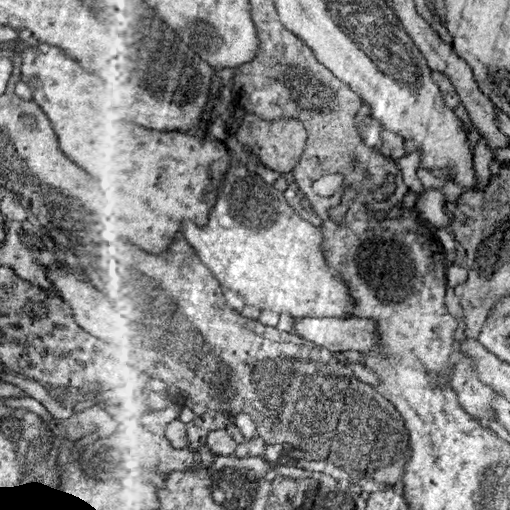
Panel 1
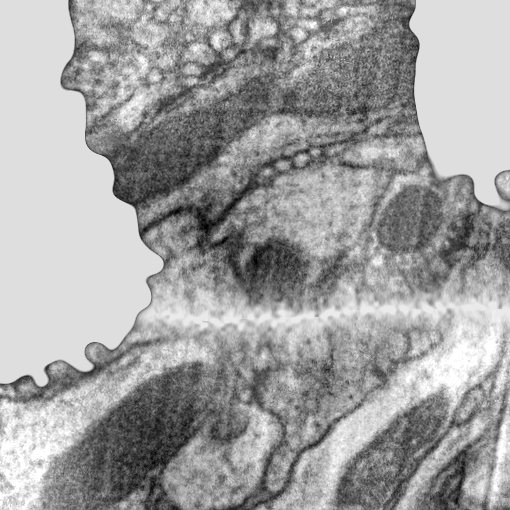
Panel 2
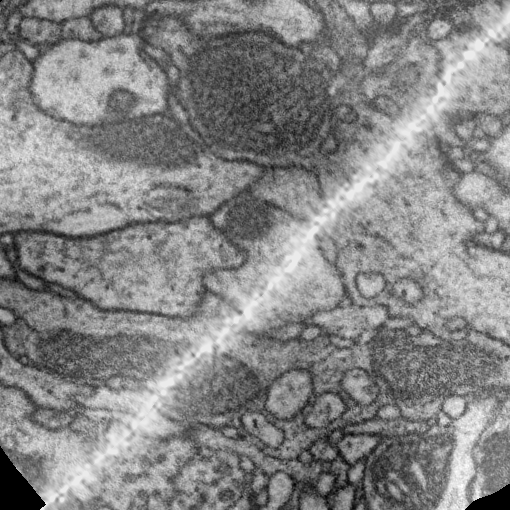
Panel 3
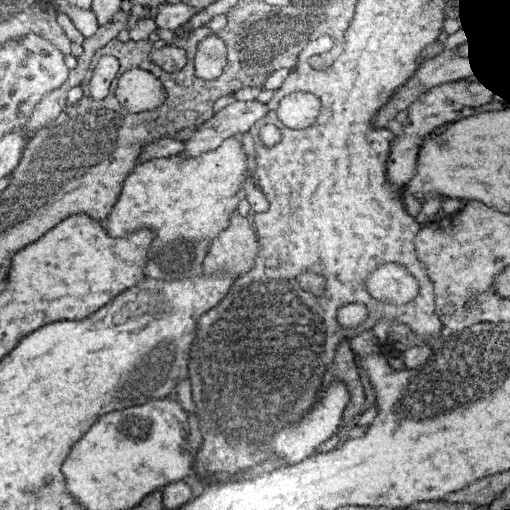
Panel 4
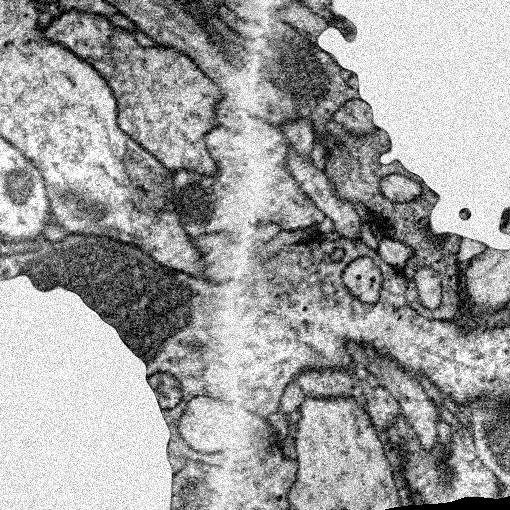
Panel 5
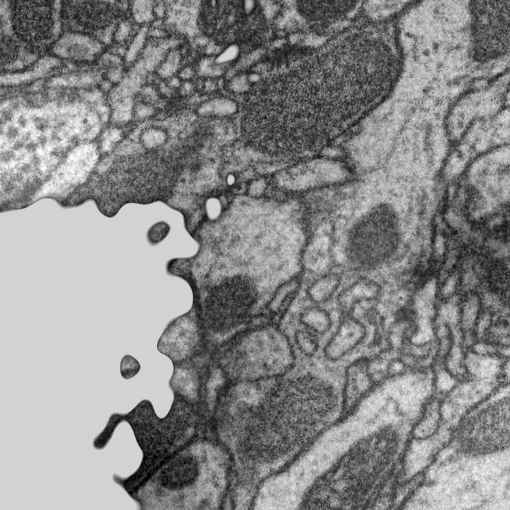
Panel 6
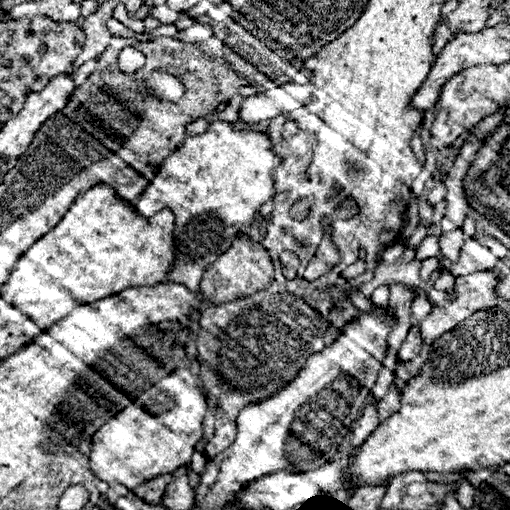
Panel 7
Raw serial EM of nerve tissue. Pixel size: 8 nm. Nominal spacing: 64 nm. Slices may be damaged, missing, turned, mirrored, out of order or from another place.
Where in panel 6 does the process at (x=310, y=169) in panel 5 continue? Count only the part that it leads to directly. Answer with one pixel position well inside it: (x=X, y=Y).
(x=307, y=175)

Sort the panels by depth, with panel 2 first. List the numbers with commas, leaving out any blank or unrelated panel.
2, 1, 6, 7, 3, 4, 5

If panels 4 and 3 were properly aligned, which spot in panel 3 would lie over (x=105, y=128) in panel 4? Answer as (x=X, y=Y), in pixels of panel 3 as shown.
(x=235, y=386)

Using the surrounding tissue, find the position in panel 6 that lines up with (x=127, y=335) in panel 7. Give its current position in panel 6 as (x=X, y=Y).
(x=144, y=409)

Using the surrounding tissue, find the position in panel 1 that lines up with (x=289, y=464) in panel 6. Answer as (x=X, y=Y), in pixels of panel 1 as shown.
(x=308, y=40)

